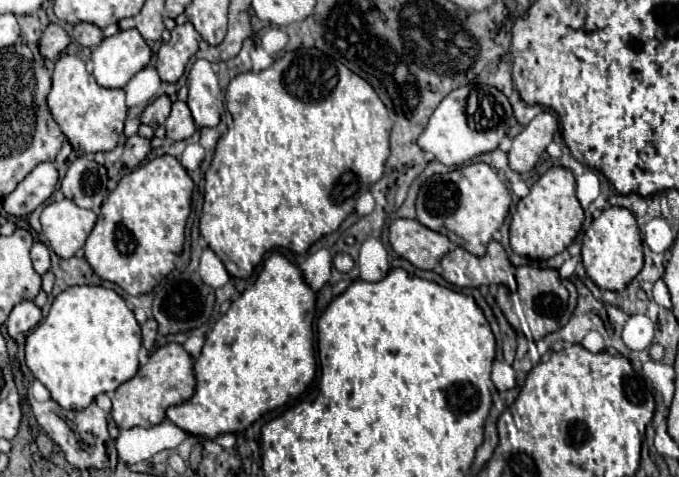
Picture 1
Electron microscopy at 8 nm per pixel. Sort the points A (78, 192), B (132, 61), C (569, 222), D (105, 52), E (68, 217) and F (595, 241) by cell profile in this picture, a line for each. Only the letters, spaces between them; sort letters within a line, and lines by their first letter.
A
B D
C
E
F

